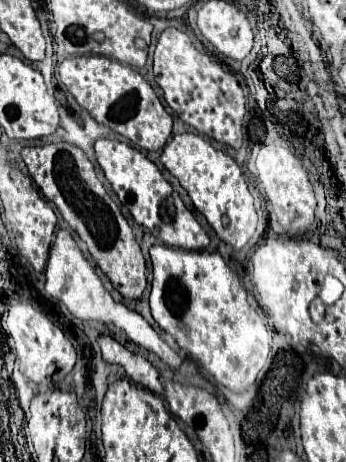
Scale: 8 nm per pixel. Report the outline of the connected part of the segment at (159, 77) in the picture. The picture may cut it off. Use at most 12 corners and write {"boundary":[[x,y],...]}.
{"boundary":[[178,28],[162,32],[154,78],[198,132],[242,146],[236,76]]}

